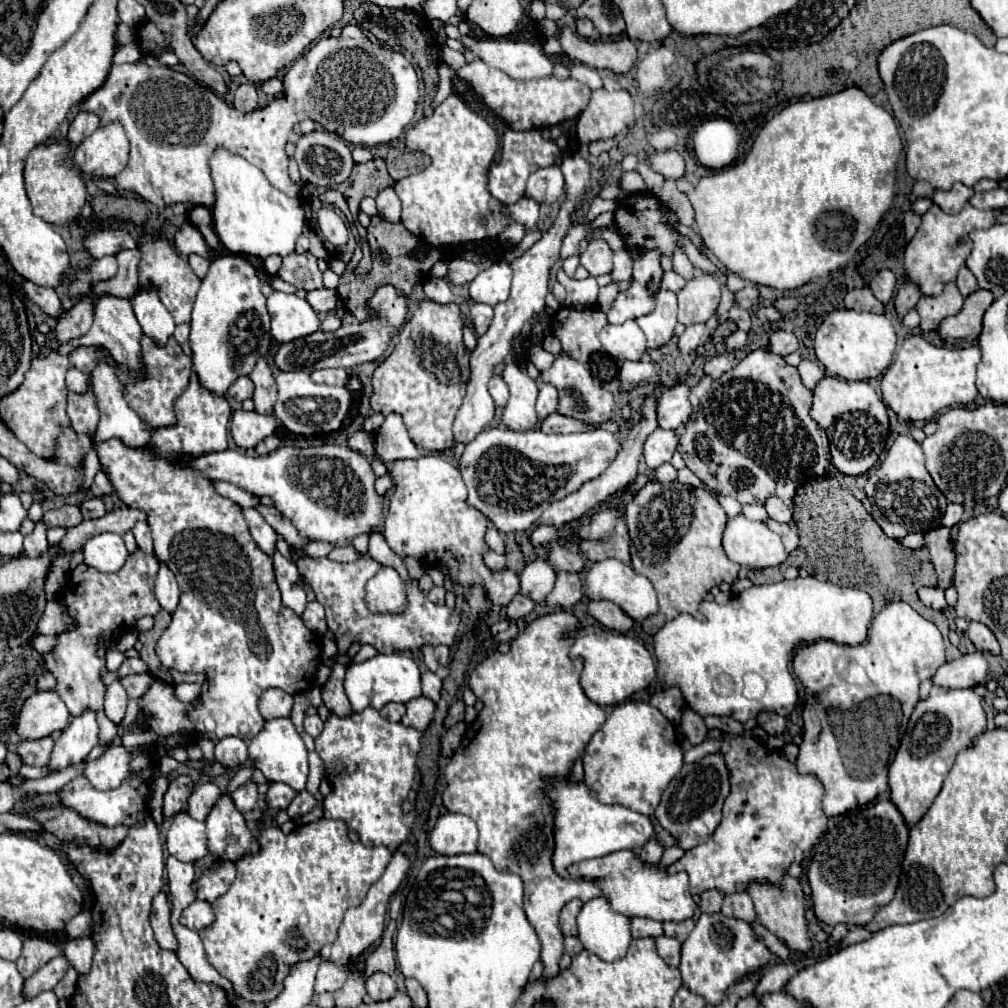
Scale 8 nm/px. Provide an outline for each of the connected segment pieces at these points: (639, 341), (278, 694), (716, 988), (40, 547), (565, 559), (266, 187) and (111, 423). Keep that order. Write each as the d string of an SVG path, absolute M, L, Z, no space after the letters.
M627 320L619 326L607 324L601 330L599 340L601 340L603 350L619 362L623 362L623 360L641 360L647 354L645 334L637 326L635 320Z
M267 688L259 696L259 712L265 720L291 716L291 710L293 710L293 696L279 688Z
M701 914L681 948L679 970L683 976L683 986L693 994L703 996L707 1004L719 1004L731 984L741 980L745 974L767 966L771 952L753 934L753 930L749 930L751 926L745 920L727 918L723 914Z
M37 522L35 530L25 536L25 554L27 556L39 556L39 554L43 554L43 550L47 550L49 542L47 542L45 534L47 534L45 522Z
M553 542L547 546L547 556L549 556L549 562L551 566L559 572L559 570L565 570L565 572L581 572L585 562L583 558L571 550L569 546L565 544L559 544L559 542Z
M223 146L209 158L209 172L215 184L213 224L219 240L229 252L267 258L271 254L287 256L295 250L297 236L307 228L299 200L287 198L269 184L257 166Z
M97 362L97 366L91 372L91 386L93 386L95 398L97 398L97 408L99 408L99 424L97 424L97 432L93 436L95 444L99 444L103 440L109 440L109 438L119 438L127 446L133 446L133 448L145 446L149 442L149 438L151 438L151 430L147 430L143 426L137 412L125 402L123 384L117 378L117 372L109 362Z

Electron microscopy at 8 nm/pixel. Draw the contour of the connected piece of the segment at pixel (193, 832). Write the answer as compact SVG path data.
M187 812L175 814L167 834L167 850L181 862L195 862L203 858L207 854L205 822L193 820Z

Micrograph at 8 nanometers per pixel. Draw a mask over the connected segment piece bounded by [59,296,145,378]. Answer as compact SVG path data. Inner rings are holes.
M101 296L101 298L97 298L95 320L93 320L91 330L77 340L63 342L59 346L59 354L69 354L69 352L73 352L81 346L99 344L99 346L103 346L111 352L113 360L119 362L123 372L129 372L133 378L143 378L145 376L145 364L143 364L143 356L141 356L141 336L143 336L143 330L141 330L137 318L135 318L131 302L115 298L115 296Z

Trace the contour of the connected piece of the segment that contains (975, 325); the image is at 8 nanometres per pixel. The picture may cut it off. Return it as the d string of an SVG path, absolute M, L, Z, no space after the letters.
M977 290L965 298L963 308L939 324L939 338L947 346L975 342L983 328L983 314L993 304L993 292Z

